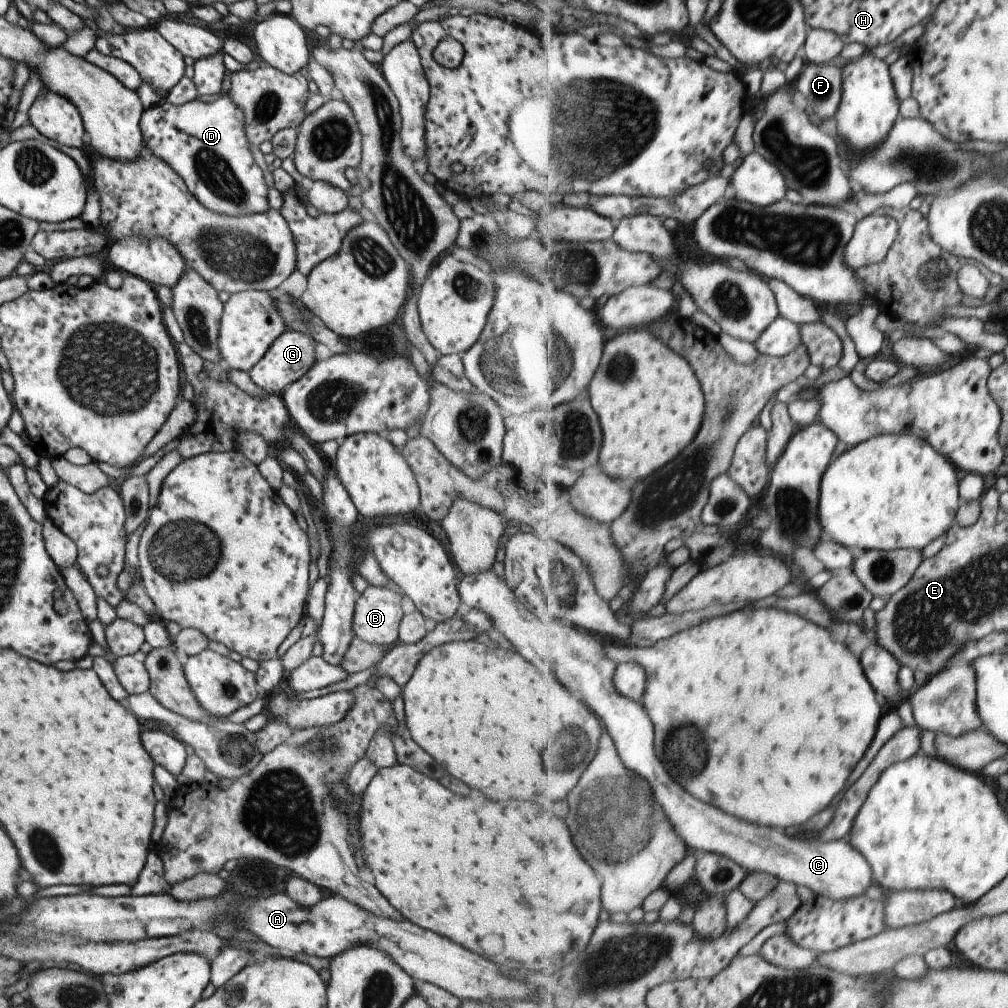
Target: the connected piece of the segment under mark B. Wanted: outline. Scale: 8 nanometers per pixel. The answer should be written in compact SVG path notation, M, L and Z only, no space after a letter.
M372 587L357 595L351 628L353 636L382 648L398 642L398 624L402 619L401 595L387 587Z

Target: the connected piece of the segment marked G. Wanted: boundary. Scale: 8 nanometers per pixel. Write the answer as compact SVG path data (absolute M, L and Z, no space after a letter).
M283 331L259 359L257 364L248 370L251 380L263 391L280 394L287 385L301 378L316 361L313 357L314 340L310 335L298 331Z

